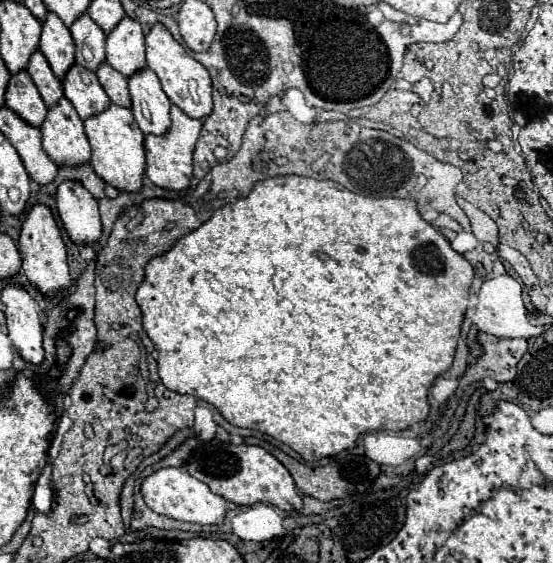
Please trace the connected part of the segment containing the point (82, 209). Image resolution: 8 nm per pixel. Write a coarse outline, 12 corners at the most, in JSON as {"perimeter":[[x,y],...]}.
{"perimeter":[[77,181],[57,189],[57,213],[75,245],[101,237],[97,201]]}

